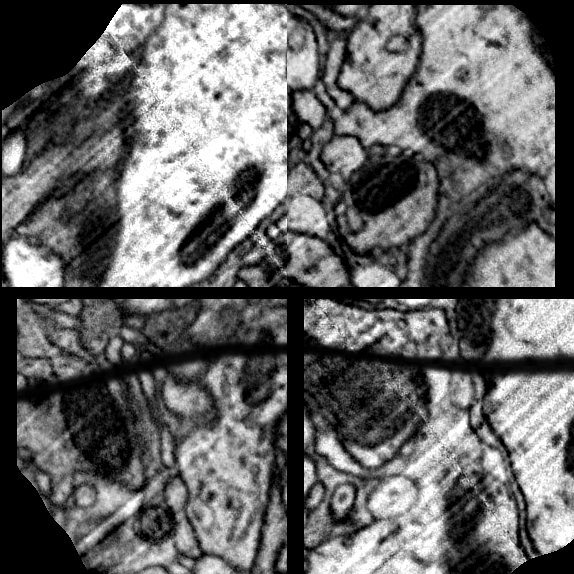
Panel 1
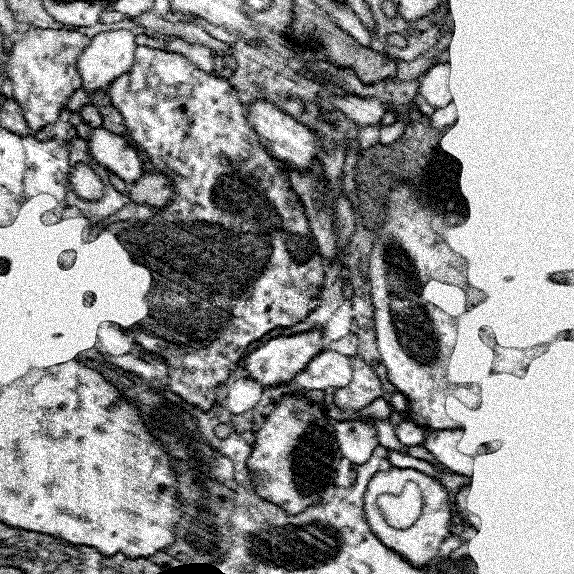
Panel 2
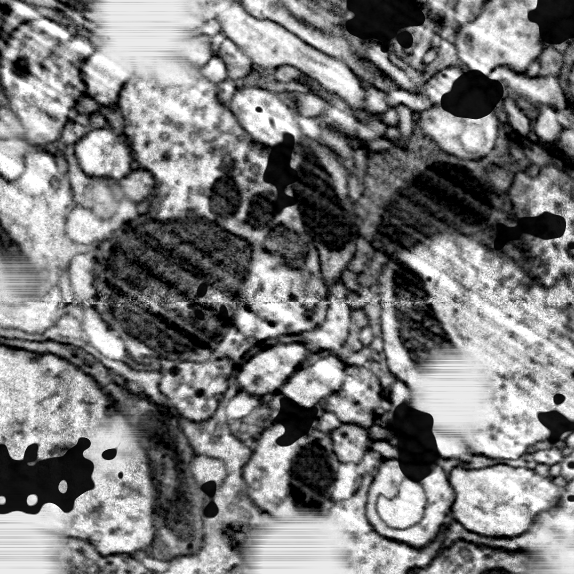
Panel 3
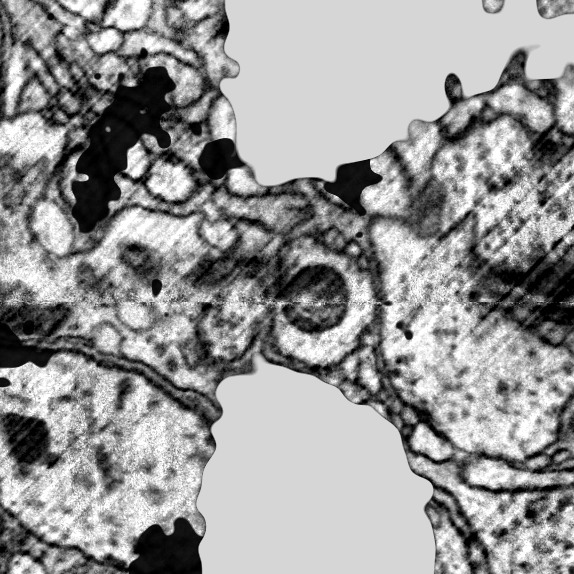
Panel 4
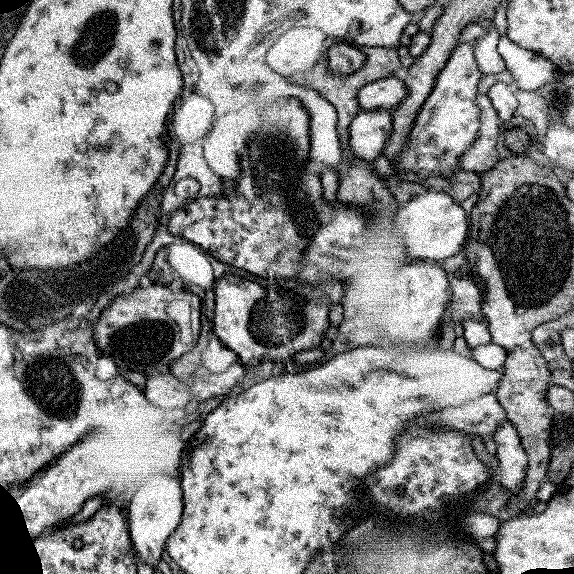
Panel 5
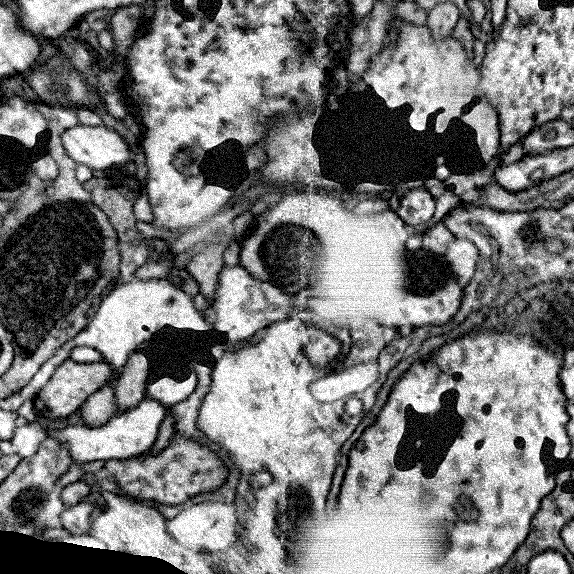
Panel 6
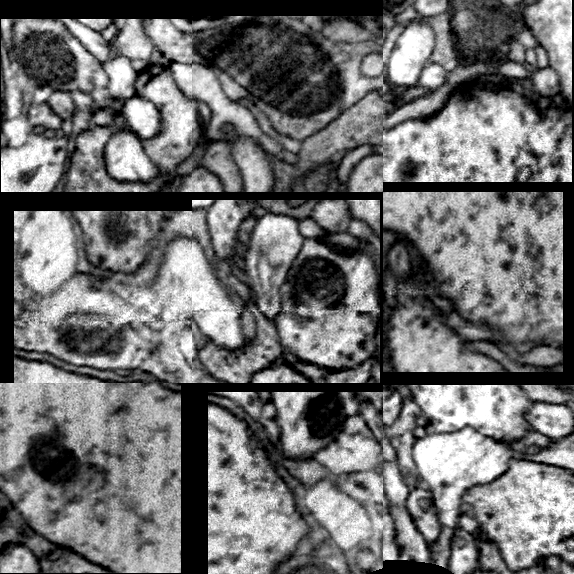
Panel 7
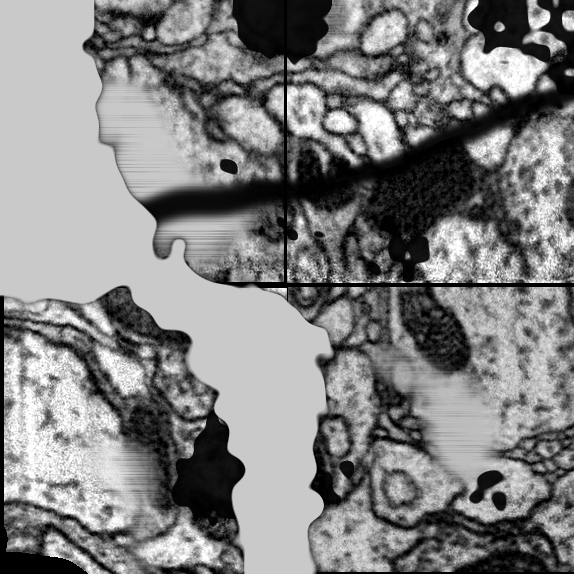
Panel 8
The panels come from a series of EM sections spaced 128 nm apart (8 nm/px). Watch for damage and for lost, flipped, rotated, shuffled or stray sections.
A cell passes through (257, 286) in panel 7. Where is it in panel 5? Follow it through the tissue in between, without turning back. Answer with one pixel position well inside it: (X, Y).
(328, 181)

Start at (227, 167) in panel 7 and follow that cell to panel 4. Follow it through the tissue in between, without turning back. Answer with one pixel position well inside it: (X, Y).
(193, 145)

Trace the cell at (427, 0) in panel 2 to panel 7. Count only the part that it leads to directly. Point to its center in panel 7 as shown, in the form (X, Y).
(374, 64)

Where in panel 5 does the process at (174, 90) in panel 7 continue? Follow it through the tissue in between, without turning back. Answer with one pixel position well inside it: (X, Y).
(480, 157)

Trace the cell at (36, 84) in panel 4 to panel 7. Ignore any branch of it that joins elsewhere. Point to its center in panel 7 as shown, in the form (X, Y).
(40, 114)

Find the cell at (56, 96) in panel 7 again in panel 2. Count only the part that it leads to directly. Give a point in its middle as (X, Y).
(91, 116)

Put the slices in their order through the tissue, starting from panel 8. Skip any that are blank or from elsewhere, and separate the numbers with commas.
8, 3, 2, 1, 5, 4, 6, 7

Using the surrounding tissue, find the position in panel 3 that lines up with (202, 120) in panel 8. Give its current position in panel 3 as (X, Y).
(200, 101)

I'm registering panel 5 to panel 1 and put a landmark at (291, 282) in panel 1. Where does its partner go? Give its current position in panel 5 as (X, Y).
(257, 300)

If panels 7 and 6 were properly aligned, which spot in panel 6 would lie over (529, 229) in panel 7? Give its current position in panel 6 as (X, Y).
(261, 31)

